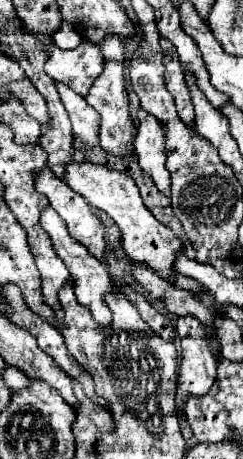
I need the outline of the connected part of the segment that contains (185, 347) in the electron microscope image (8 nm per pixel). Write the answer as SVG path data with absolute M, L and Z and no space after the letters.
M192 315L180 317L178 323L176 323L176 331L178 331L178 337L180 337L180 347L182 347L182 361L180 361L178 385L176 385L176 415L178 415L178 419L184 419L186 399L206 395L210 391L210 387L216 379L218 361L214 359L214 355L210 355L208 329L204 329L198 319L194 319Z

